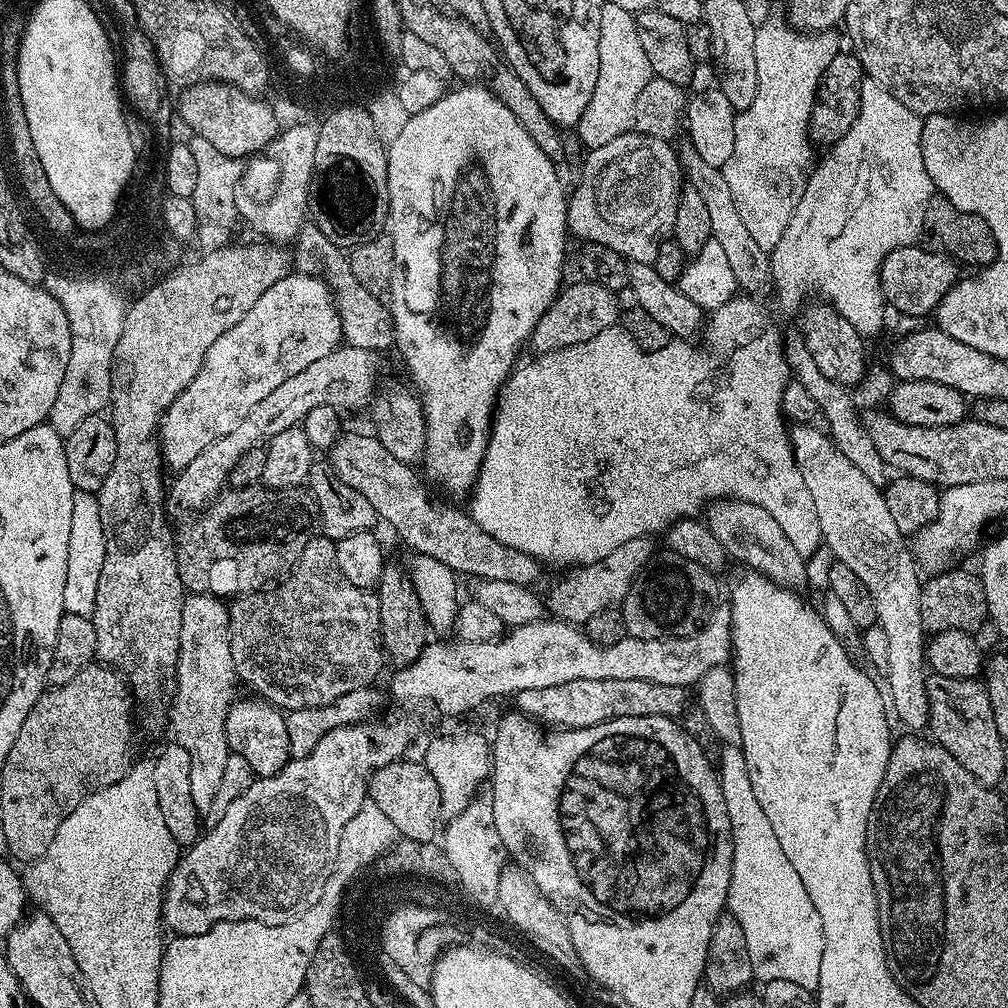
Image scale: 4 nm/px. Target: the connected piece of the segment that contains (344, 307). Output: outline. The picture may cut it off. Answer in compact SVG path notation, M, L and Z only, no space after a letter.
M308 222L295 236L290 248L290 260L299 271L319 276L332 289L340 315L340 331L351 347L377 354L383 354L387 348L393 347L394 333L389 305L385 301L383 304L380 301L383 299L377 293L366 290L366 286L362 286L358 278L354 278L354 270L350 270L350 262L341 245L330 242L330 238L326 238L320 228Z

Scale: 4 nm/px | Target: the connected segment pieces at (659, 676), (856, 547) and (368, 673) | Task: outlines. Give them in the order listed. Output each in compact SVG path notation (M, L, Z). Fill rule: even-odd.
M720 606L713 611L707 620L703 621L695 630L683 636L662 636L658 640L647 640L646 638L638 638L637 636L625 635L624 639L614 642L613 644L596 644L588 635L582 631L577 625L567 623L559 618L545 618L542 620L534 620L530 624L518 624L509 627L499 638L490 641L474 641L472 643L455 642L456 644L435 644L429 642L425 644L419 657L409 664L403 665L399 669L400 672L392 680L392 696L400 703L400 708L404 712L424 712L431 704L440 704L440 708L444 712L449 712L452 716L460 716L463 712L468 712L471 708L476 708L479 704L484 704L487 700L492 700L495 696L511 697L522 690L534 690L542 686L558 686L562 682L574 682L578 678L602 678L603 680L629 680L630 678L638 678L645 680L651 684L665 684L666 686L678 686L687 689L689 686L695 686L700 683L701 677L704 676L706 670L710 670L714 666L724 664L732 655L732 618L727 607Z
M792 424L790 439L798 474L802 474L802 482L806 482L806 490L810 490L810 499L814 501L823 543L826 548L828 544L835 559L858 574L870 598L874 598L876 623L886 638L883 671L888 672L886 696L895 719L897 716L908 730L927 729L928 676L926 633L920 613L921 573L905 533L900 532L894 518L890 518L881 485L870 482L870 478L834 446L827 431L818 429L816 424Z
M317 534L312 537L310 542L306 542L302 554L296 559L296 563L292 565L287 575L283 577L282 582L277 583L271 590L249 592L241 595L239 598L233 599L228 609L228 614L230 650L233 652L233 666L237 677L241 681L244 679L256 691L253 693L259 694L268 703L275 704L281 710L322 706L323 704L329 704L338 698L342 698L342 694L350 694L350 690L367 688L373 683L371 680L379 674L380 667L386 664L386 653L382 647L382 637L380 634L380 603L375 591L354 586L354 582L350 582L346 578L346 574L342 574L342 570L338 570L336 541L331 540L329 536L323 534Z

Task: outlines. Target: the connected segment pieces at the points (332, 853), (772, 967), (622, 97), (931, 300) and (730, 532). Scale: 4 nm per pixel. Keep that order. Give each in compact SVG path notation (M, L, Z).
M396 712L385 720L372 719L330 730L330 734L326 734L326 738L322 738L322 742L318 742L306 758L289 759L281 772L253 779L252 785L241 796L234 798L234 802L230 802L226 814L222 814L220 821L211 825L181 855L170 874L168 885L164 888L162 921L169 933L197 936L226 920L289 924L295 916L310 910L310 906L322 898L334 858L338 858L342 829L365 804L373 769L401 759L420 728L419 718L407 716L404 712Z
M724 746L721 749L718 775L732 831L732 873L727 911L736 919L738 926L742 926L742 934L746 936L746 950L752 963L752 975L757 981L798 982L798 986L815 993L818 987L818 970L822 970L824 949L822 918L818 918L818 910L814 910L814 902L810 902L810 894L806 894L802 878L798 878L794 866L790 866L790 858L782 854L782 846L778 846L778 838L774 838L774 826L770 826L762 806L758 806L754 786L750 786L750 774L746 770L743 750L739 746Z
M605 2L600 7L600 29L598 30L598 82L594 86L594 94L590 94L590 102L586 106L586 110L582 114L582 118L574 125L574 132L580 135L580 140L585 144L585 149L601 148L606 146L606 142L610 142L614 138L618 138L622 133L629 131L633 127L636 119L636 103L638 102L638 94L642 94L642 90L646 87L646 82L651 80L654 73L650 66L650 58L646 58L646 50L642 50L642 41L638 38L638 26L636 25L636 17L630 10L622 10L622 6L614 6L610 2Z
M913 246L899 248L884 256L880 266L880 288L884 291L884 299L900 312L908 316L931 317L940 300L958 279L957 261L940 250L931 247Z
M717 498L707 505L702 512L703 519L708 525L710 534L722 542L725 553L736 560L742 560L744 565L755 572L769 576L784 588L804 590L808 584L808 568L806 557L794 550L790 543L788 530L785 525L770 514L762 506L745 500Z

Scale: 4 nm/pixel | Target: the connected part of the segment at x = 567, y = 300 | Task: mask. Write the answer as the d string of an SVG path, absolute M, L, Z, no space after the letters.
M583 278L577 279L577 284L561 287L556 293L555 300L540 315L536 325L530 335L530 344L536 347L537 353L552 352L555 348L565 348L570 344L577 344L582 340L589 340L594 334L601 332L604 328L611 328L617 323L618 317L621 315L622 308L616 305L617 293L613 289L602 286L593 280Z

